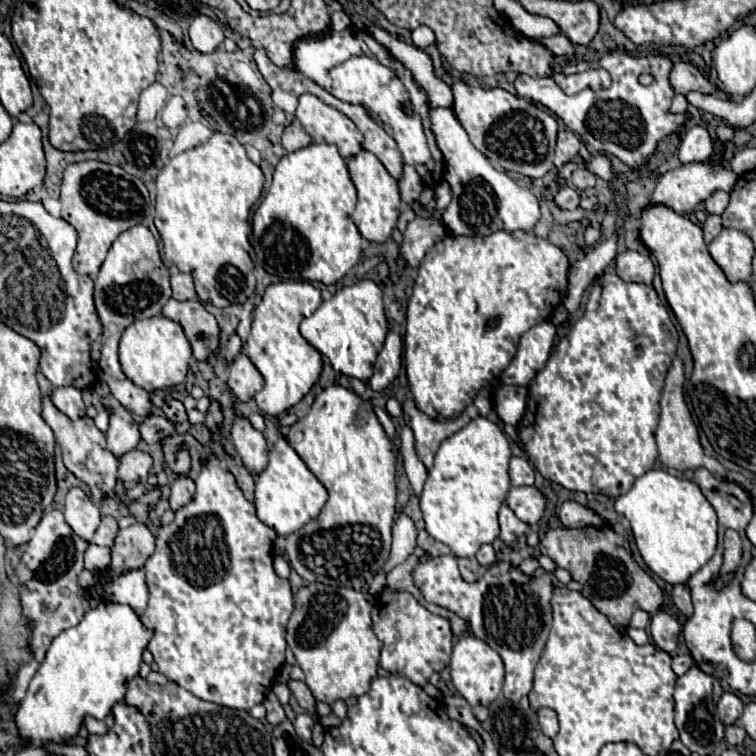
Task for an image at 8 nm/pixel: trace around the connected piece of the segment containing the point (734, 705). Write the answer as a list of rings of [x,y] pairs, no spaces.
[[[725,692],[721,696],[719,704],[717,704],[717,714],[719,714],[721,722],[725,726],[731,726],[731,724],[735,724],[739,720],[741,712],[743,712],[743,702],[733,692]]]

